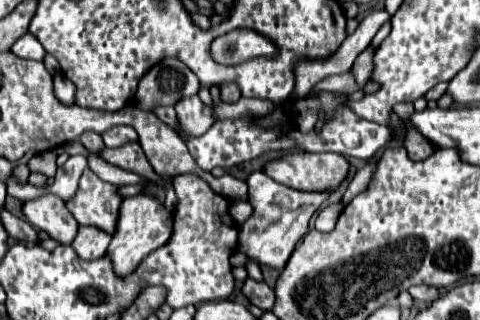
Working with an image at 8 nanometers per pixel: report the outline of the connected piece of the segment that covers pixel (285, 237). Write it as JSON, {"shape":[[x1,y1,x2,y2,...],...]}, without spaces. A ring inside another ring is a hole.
{"shape":[[254,170,246,178,246,184,248,184,248,202,254,206,254,214,240,226,242,236,238,240,238,250,248,254,258,264,282,270,296,242,306,236,310,218,320,208,320,204,328,198,328,194,296,192,272,180,264,170]]}

